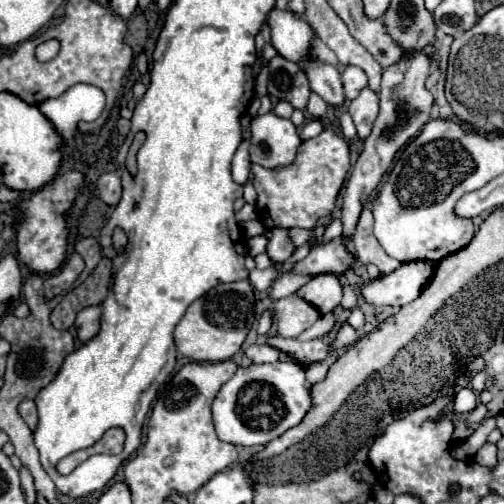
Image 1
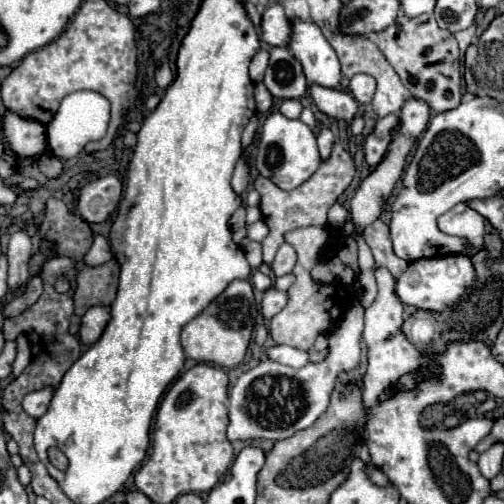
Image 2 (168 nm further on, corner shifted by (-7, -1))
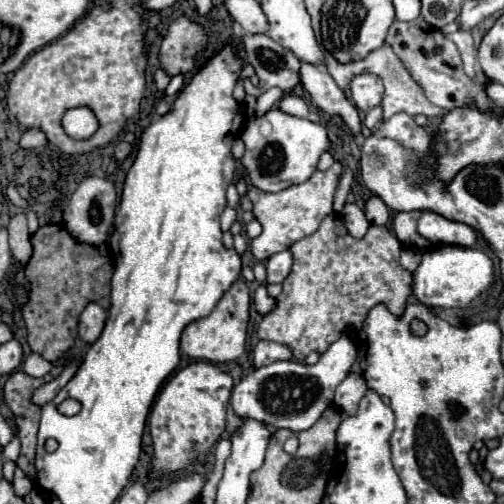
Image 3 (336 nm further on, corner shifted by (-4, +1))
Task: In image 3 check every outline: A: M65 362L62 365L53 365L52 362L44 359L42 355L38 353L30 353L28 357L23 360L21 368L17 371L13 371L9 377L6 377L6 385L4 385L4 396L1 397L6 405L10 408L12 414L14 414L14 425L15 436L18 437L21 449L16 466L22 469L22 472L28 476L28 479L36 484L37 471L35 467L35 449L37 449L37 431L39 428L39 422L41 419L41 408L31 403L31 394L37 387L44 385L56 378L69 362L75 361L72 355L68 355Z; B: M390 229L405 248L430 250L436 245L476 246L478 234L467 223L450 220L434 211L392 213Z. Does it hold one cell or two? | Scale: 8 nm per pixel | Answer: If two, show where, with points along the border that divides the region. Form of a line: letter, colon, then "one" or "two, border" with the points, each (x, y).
A: two, border (54, 365), (48, 372), (39, 377), (32, 376), (20, 369)
B: two, border (422, 211), (417, 221), (417, 230), (435, 245)

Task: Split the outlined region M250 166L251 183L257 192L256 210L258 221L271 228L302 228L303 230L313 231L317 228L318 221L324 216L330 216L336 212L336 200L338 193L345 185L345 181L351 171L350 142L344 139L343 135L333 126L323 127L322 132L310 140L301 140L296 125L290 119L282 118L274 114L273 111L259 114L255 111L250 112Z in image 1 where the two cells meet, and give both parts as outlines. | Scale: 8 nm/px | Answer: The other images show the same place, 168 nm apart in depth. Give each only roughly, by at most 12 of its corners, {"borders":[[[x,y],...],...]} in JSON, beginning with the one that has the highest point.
{"borders":[[[273,111],[250,112],[250,160],[288,166],[303,140]],[[323,127],[288,166],[251,164],[257,220],[312,232],[336,212],[351,144]]]}

